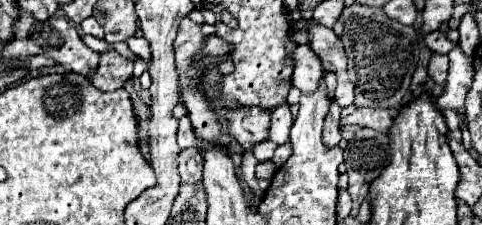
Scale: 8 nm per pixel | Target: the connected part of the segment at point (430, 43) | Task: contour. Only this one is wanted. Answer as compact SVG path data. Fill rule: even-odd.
M434 31L424 37L425 45L431 49L432 52L447 54L451 49L458 45L458 42L450 41L440 31Z

